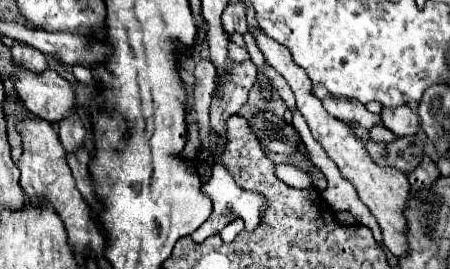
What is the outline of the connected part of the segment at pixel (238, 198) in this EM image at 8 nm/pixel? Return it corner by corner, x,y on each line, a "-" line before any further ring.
215,164
215,166
213,166
211,180
209,180
207,184
201,184
201,192
211,198
211,202
213,202
213,212
211,212
211,216
191,234
193,242
203,242
203,240
209,238
211,234
221,232
221,230
223,230
231,220
235,220
235,218
243,218
243,220
245,220
245,230
253,230
253,228
259,224
261,216
263,216
265,198
259,196
259,194
255,194
255,192
245,192
245,190
241,190
241,188
235,184
235,180
229,176
229,172
227,172
221,164

